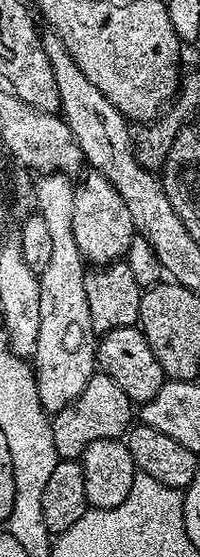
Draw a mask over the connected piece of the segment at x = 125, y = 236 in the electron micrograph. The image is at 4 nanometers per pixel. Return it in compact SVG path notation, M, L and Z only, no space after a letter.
M90 170L88 174L80 176L81 183L79 179L73 193L71 233L75 235L75 245L79 247L79 253L93 265L124 260L131 241L135 238L131 213L127 213L123 197L115 193L107 177L103 177L95 170Z

